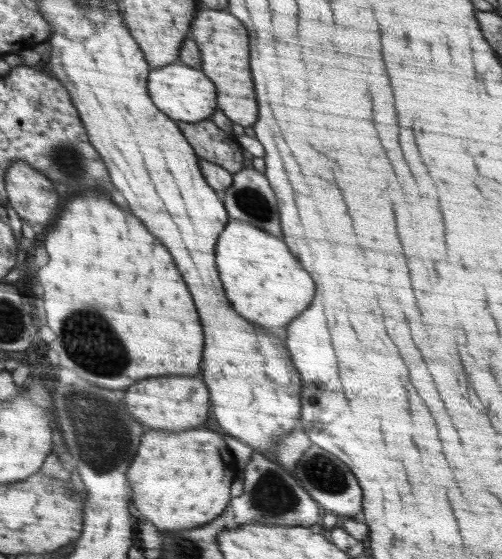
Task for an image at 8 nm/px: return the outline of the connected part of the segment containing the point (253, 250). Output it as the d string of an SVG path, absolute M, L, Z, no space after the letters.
M234 218L229 221L222 242L218 242L218 270L226 278L226 290L238 306L238 314L264 328L288 326L312 302L316 284L282 240L253 223Z

